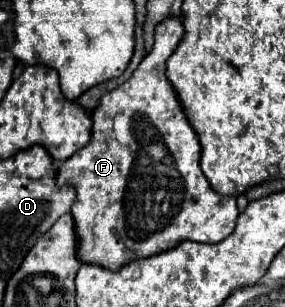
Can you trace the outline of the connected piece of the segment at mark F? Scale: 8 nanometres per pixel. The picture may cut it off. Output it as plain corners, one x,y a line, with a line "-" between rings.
167,18
159,30
155,30
155,44
133,76
119,88
107,92
99,106
93,110
91,140
89,144
61,164
57,172
59,186
73,186
77,198
71,206
77,234
77,258
81,264
95,264
111,272
121,270
125,264
137,258
149,258
175,248
179,242
203,242
217,244
227,238
237,224
235,198
221,196
211,190
207,178
199,168
201,146
187,122
183,108
177,100
165,76
165,60
173,54
183,38
183,22
179,18

